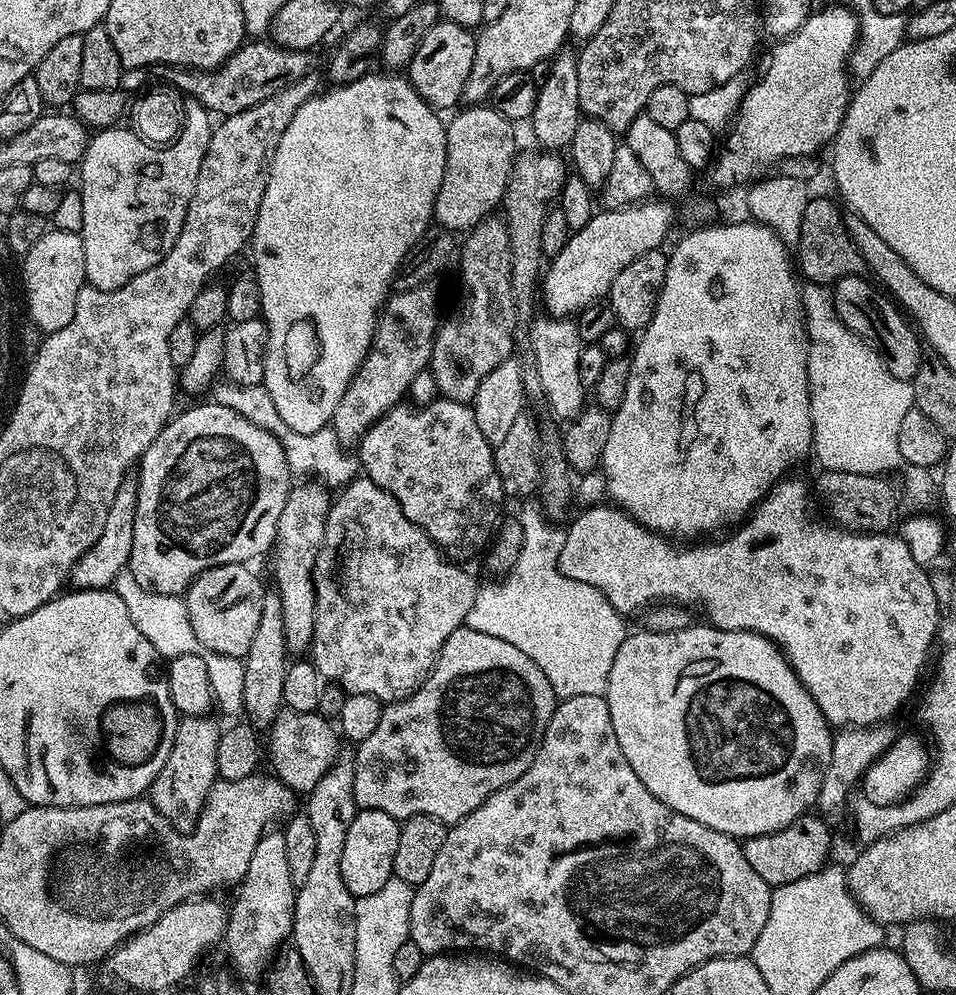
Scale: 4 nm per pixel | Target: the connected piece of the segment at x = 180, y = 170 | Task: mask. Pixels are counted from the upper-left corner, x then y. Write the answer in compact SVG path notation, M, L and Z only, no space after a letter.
M199 102L188 104L188 109L188 128L184 128L180 144L176 144L176 148L168 148L168 152L152 152L152 148L144 148L140 140L132 140L132 136L128 136L127 126L99 129L89 139L88 148L78 165L78 191L82 198L82 230L79 234L82 250L86 250L86 281L91 287L114 290L126 286L130 278L150 270L150 266L158 266L174 246L214 127L213 117Z

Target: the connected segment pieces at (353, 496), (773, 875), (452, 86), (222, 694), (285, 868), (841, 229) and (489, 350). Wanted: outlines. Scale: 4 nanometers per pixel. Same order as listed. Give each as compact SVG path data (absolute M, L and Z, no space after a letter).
M357 478L352 483L345 484L339 495L333 499L332 507L328 510L322 546L318 550L312 571L314 594L316 595L314 634L310 649L313 666L324 675L325 681L344 689L349 696L368 694L378 698L385 705L389 705L414 694L432 675L432 666L435 664L436 656L442 650L446 638L450 638L450 634L454 634L454 630L465 627L470 606L474 606L478 584L477 581L472 581L471 574L464 568L467 567L447 559L440 547L417 524L410 522L410 518L406 518L406 514L402 514L402 506L398 506L395 498L386 494L386 490L382 490L382 486L378 486L373 480L367 478Z
M812 815L799 816L794 822L790 822L790 826L782 830L749 836L743 841L746 862L750 862L750 867L762 878L762 882L768 884L769 888L775 890L790 882L798 882L798 878L806 878L810 874L820 872L829 863L828 855L832 852L829 821L823 815Z
M440 19L434 26L430 26L430 30L426 30L426 34L422 38L422 42L418 42L418 50L414 50L414 58L408 63L406 75L409 82L414 86L414 90L418 90L418 94L432 108L437 110L445 110L444 108L455 109L456 103L461 103L464 87L470 78L470 66L474 66L474 54L476 53L476 36L473 29L458 26L458 22L450 22L446 19Z
M127 570L117 574L114 590L118 594L118 598L122 598L122 603L126 605L126 611L130 614L130 622L134 622L134 626L138 626L138 630L142 630L146 642L150 642L150 646L154 646L157 657L171 658L182 654L198 654L198 658L202 658L202 662L206 662L206 671L210 674L210 686L215 707L221 708L226 715L232 716L228 718L239 717L243 713L243 659L238 656L214 654L214 650L206 650L206 646L202 646L202 642L198 642L198 638L194 638L194 626L190 626L188 601L183 595L154 594L142 586L138 586L134 574Z
M283 831L265 832L258 846L254 846L250 866L246 866L244 879L238 885L240 893L228 908L228 929L222 941L223 947L228 947L228 956L241 977L263 977L278 949L291 937L297 887L290 878L290 865L286 863Z
M813 195L803 211L800 242L794 248L794 260L799 275L810 284L831 286L837 280L865 271L862 254L858 254L858 246L854 246L846 230L845 213L840 212L841 205L833 200Z
M485 218L471 229L463 237L464 245L459 245L458 248L458 260L460 256L460 312L452 312L441 319L437 330L436 337L432 343L432 362L430 370L434 374L434 382L438 382L438 390L441 397L445 400L457 400L463 404L467 404L472 401L474 394L478 394L478 386L482 384L482 378L486 378L486 374L490 374L490 370L494 370L494 366L498 366L503 360L509 359L513 355L514 347L512 335L514 334L516 307L514 306L514 294L512 293L512 262L511 262L511 244L510 234L508 228L503 219L498 218Z

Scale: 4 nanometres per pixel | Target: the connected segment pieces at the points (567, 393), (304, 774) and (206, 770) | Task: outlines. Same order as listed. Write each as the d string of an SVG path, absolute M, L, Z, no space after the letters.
M537 315L529 330L529 340L532 347L530 360L537 370L538 378L541 379L543 399L548 399L554 415L561 416L561 421L567 422L586 406L586 399L584 400L586 386L582 378L578 378L578 354L582 341L576 325L568 318Z
M284 708L266 732L266 754L272 762L271 771L276 779L297 794L307 794L318 786L318 782L336 764L337 756L341 755L341 737L334 727L333 721L317 711L295 712Z
M185 716L176 725L174 746L170 746L170 758L166 766L158 770L150 789L152 805L170 822L173 828L189 833L196 827L196 820L202 814L208 792L217 782L218 738L222 731L208 716Z

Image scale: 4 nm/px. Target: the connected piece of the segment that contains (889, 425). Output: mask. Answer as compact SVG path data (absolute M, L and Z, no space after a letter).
M842 321L837 324L811 324L808 327L808 393L810 394L810 410L812 411L812 443L814 456L820 459L820 468L829 472L849 472L850 474L881 474L895 473L896 467L901 467L900 451L898 450L898 429L902 427L902 418L914 406L912 386L907 380L894 378L890 370L882 362L882 358L868 344L862 342Z

